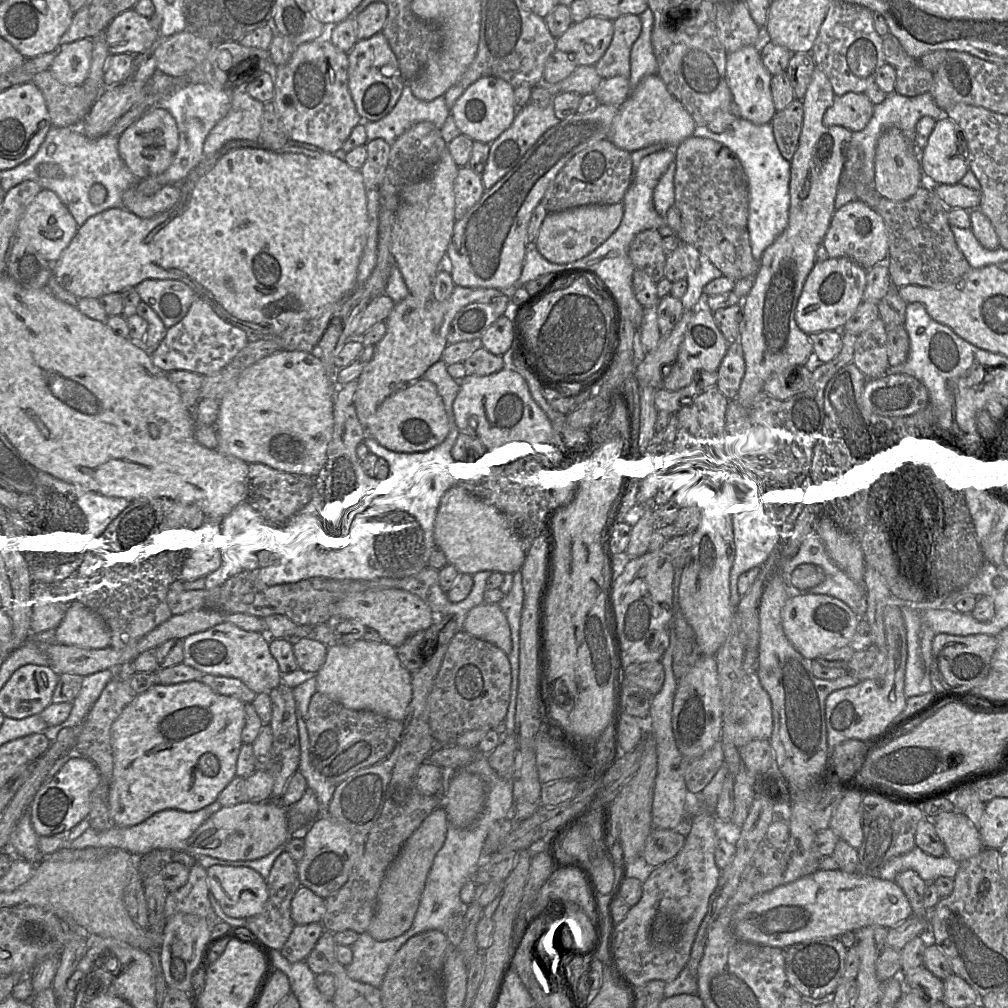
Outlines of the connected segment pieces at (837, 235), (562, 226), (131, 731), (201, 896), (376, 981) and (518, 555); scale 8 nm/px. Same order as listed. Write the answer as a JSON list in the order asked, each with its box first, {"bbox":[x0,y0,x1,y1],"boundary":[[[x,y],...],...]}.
[{"bbox":[822,200,889,270],"boundary":[[[860,200],[848,202],[835,210],[822,244],[829,258],[849,258],[866,270],[885,263],[889,255],[888,234],[883,218]]]},{"bbox":[534,202,624,264],"boundary":[[[622,202],[615,204],[591,204],[561,212],[548,213],[534,242],[539,253],[549,262],[568,264],[593,252],[619,227],[624,214]]]},{"bbox":[108,680,245,827],"boundary":[[[199,680],[170,685],[155,684],[145,692],[137,694],[135,698],[123,709],[111,727],[113,773],[108,788],[108,806],[110,818],[113,824],[119,827],[134,826],[162,810],[175,809],[184,812],[196,812],[215,802],[220,792],[236,776],[236,762],[240,748],[243,744],[241,734],[245,722],[245,703],[235,697],[218,694]]]},{"bbox":[164,863,222,928],"boundary":[[[196,863],[189,873],[184,886],[166,896],[164,917],[167,920],[176,913],[195,914],[206,919],[209,928],[222,920],[215,913],[208,897],[207,870]]]},{"bbox":[346,932,407,988],"boundary":[[[367,932],[359,934],[350,946],[353,957],[346,966],[347,975],[355,981],[379,988],[394,955],[407,940],[406,932],[386,941],[377,941]]]},{"bbox":[434,480,525,575],"boundary":[[[452,480],[444,491],[434,521],[434,541],[444,552],[448,563],[460,573],[473,575],[476,572],[490,570],[503,574],[521,571],[525,561],[524,542],[516,531],[513,521],[495,505],[488,503],[484,496],[476,493],[468,485]]]}]

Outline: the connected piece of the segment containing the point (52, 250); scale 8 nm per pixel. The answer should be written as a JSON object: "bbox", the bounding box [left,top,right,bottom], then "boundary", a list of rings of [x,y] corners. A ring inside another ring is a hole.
{"bbox":[17,188,77,263],"boundary":[[[42,188],[19,219],[17,237],[27,241],[45,260],[54,263],[69,245],[77,229],[76,221],[56,193]]]}

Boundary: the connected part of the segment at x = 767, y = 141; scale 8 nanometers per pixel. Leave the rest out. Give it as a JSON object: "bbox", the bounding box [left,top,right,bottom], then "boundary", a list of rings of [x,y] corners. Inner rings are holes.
{"bbox":[694,119,790,262],"boundary":[[[745,119],[734,121],[723,133],[714,133],[706,126],[696,126],[694,136],[717,141],[728,147],[741,162],[748,177],[748,231],[752,255],[760,262],[763,252],[787,228],[790,203],[790,162],[781,155],[776,144],[772,123],[756,125]]]}

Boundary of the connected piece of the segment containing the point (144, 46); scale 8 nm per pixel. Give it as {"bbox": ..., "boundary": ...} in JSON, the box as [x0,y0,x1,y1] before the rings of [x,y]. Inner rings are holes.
{"bbox":[105,9,160,55],"boundary":[[[129,9],[115,17],[105,30],[105,40],[110,55],[115,54],[141,54],[150,47],[156,46],[160,39],[160,31],[151,24],[149,18]]]}

